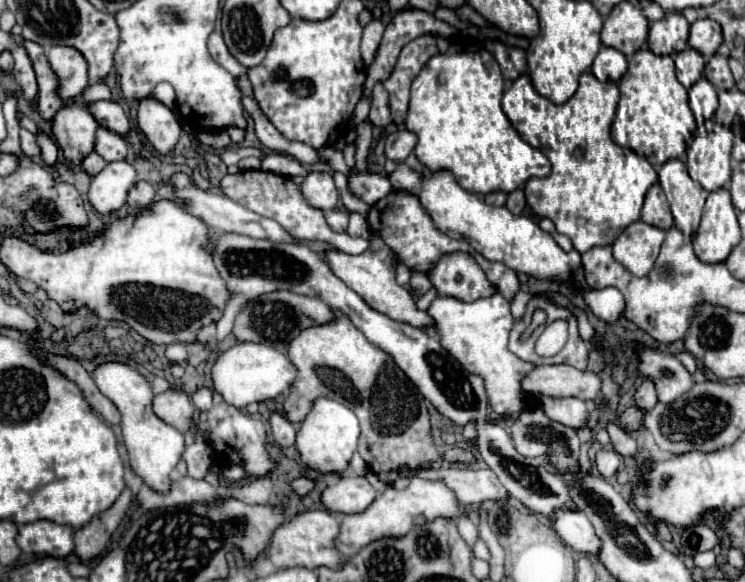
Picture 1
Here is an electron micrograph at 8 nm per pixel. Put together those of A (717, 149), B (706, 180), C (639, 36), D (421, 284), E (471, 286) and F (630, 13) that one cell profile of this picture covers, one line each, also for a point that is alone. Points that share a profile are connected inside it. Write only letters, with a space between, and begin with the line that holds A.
A B
C F
D
E

